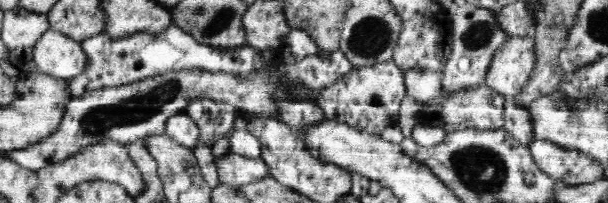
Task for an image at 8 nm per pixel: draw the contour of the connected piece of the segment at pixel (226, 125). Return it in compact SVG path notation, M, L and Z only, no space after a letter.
M208 98L192 99L184 112L198 125L199 138L195 148L202 144L213 147L224 136L233 135L232 126L238 112L231 104Z

